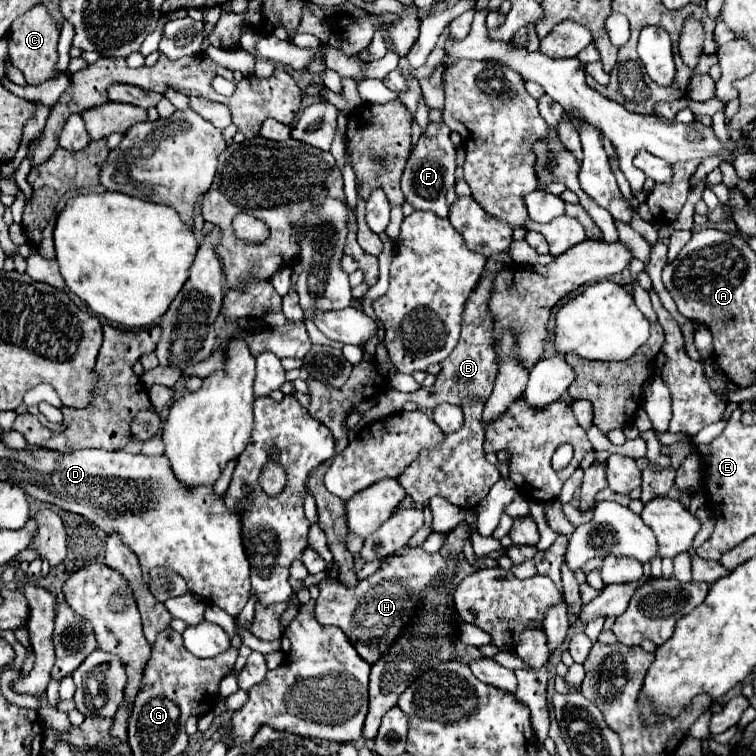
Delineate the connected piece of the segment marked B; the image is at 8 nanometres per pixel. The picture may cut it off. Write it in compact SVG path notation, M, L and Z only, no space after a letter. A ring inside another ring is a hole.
M506 251L496 253L494 257L488 257L486 263L486 273L480 279L478 287L472 291L472 295L466 301L466 309L464 309L464 323L462 323L462 337L456 345L456 349L450 353L450 357L446 357L446 361L442 361L442 371L438 373L436 383L430 389L418 389L414 393L382 393L380 399L376 401L376 405L372 409L368 409L366 413L362 413L362 421L364 423L372 423L376 419L382 419L386 415L390 415L392 411L400 411L402 405L406 401L414 401L420 409L434 409L440 403L452 403L452 405L460 405L462 399L466 395L476 395L482 401L486 401L492 393L494 387L494 379L496 379L496 353L494 353L494 317L490 313L490 293L494 291L494 277L498 273L502 273L502 269L506 269L512 263L510 255Z

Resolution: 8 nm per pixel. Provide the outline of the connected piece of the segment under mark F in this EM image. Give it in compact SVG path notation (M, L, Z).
M428 125L416 143L412 155L408 157L402 175L402 193L406 203L418 211L432 211L446 219L450 215L450 205L456 201L454 191L454 169L456 169L456 149L450 141L450 129L446 125Z

